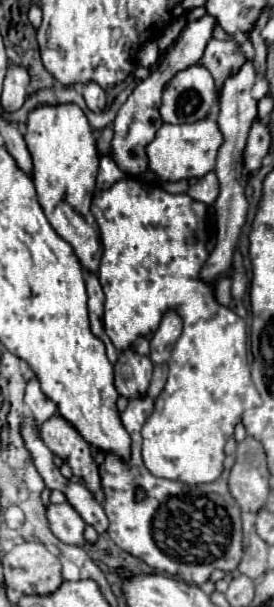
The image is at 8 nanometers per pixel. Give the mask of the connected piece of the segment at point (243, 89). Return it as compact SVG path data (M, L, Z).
M247 59L237 73L233 73L231 77L227 77L227 81L223 83L221 95L219 95L219 129L223 133L223 145L219 149L217 155L217 179L221 185L221 193L219 199L215 201L215 213L217 213L217 245L213 249L213 253L209 255L209 259L205 261L205 265L201 267L201 281L203 283L213 283L219 275L227 273L231 269L231 261L233 261L233 251L241 233L241 227L245 223L245 215L247 215L247 199L245 199L245 189L243 189L243 177L241 177L241 169L243 169L243 149L247 143L247 135L249 129L253 125L253 121L257 119L257 101L251 95L255 83L255 67L253 61Z

